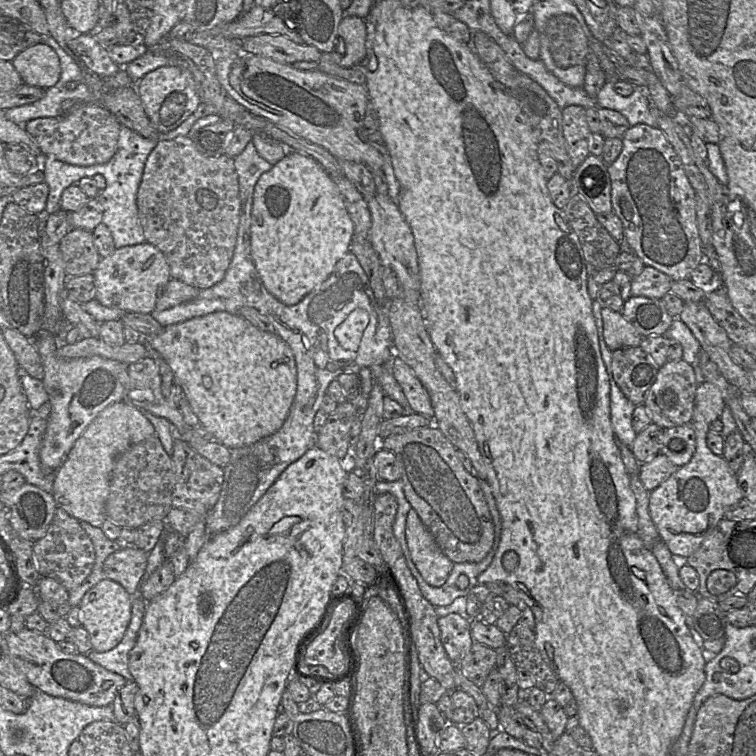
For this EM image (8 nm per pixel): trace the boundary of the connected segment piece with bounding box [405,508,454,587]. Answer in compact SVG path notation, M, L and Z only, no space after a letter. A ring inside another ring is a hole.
M413 508L407 514L405 536L411 558L426 583L443 586L454 563L442 552Z

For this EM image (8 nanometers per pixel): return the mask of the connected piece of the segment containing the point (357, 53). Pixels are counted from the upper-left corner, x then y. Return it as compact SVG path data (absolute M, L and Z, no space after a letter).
M342 16L335 49L328 55L334 63L344 68L360 64L366 55L365 40L364 20L356 16Z

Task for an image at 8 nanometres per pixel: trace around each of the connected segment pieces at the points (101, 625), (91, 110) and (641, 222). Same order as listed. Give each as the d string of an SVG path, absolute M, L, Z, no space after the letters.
M103 579L89 589L79 604L81 625L89 634L92 650L106 652L117 646L131 620L132 596L117 582Z
M88 102L75 104L58 117L30 120L23 127L44 156L52 155L71 165L91 166L105 164L113 157L117 150L121 124L102 104Z
M637 124L630 127L622 137L623 147L618 158L610 165L608 165L608 173L611 180L611 203L612 211L620 219L624 227L624 245L630 251L635 253L645 264L645 266L653 267L658 271L664 273L671 280L689 279L691 272L704 261L704 248L700 239L697 217L696 217L696 200L697 196L695 190L690 184L686 175L680 158L676 154L670 142L667 140L665 134L659 127L651 127L646 124Z

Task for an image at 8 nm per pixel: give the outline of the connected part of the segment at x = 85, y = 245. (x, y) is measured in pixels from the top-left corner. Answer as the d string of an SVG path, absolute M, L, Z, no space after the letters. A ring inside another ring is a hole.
M72 228L59 243L67 277L93 274L101 259L90 231Z

